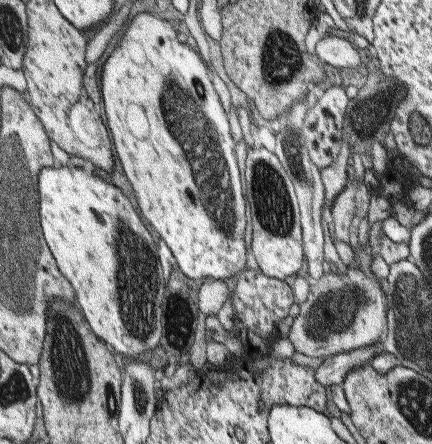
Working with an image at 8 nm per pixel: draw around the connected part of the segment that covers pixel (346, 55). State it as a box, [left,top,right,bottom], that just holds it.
[315,33,362,69]

